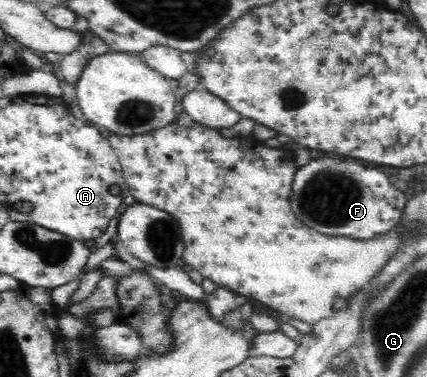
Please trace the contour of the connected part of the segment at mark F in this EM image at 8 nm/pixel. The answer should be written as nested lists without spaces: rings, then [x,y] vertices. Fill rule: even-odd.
[[[317,158],[298,168],[292,180],[292,211],[308,228],[329,238],[368,240],[390,232],[400,222],[406,195],[378,170],[338,158]]]

